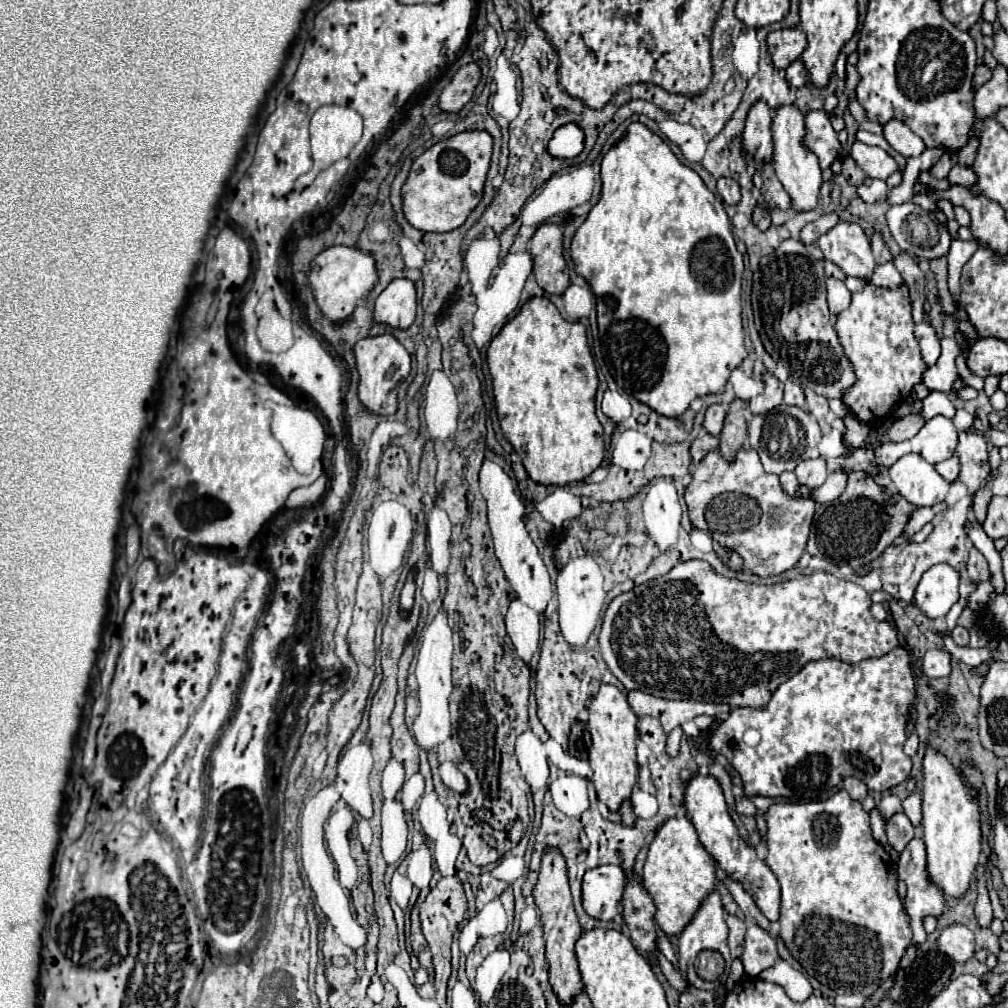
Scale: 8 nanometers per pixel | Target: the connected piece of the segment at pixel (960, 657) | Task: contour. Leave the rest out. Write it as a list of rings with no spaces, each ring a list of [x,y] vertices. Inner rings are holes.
[[[944,636],[943,642],[954,661],[962,661],[971,667],[977,667],[984,662],[991,664],[994,661],[989,647],[979,649],[958,647],[950,636]]]

